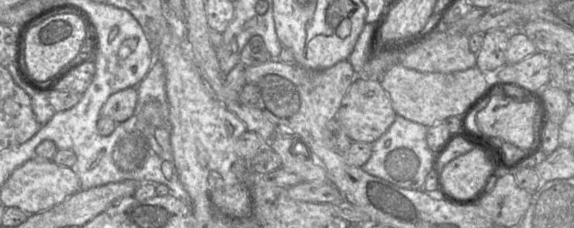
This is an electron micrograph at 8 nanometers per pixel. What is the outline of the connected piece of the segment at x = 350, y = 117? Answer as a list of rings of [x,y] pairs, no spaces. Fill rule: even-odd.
[[[357,77],[345,94],[335,119],[353,142],[374,143],[393,124],[396,115],[379,79]]]

